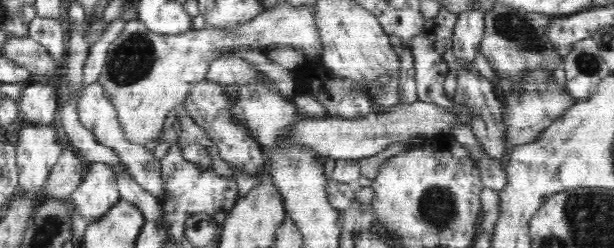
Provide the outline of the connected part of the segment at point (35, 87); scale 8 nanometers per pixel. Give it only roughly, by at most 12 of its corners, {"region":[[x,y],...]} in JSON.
{"region":[[43,79],[24,84],[20,118],[57,123],[55,86]]}

